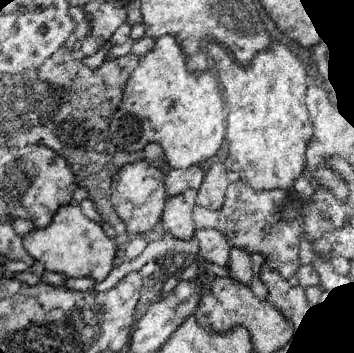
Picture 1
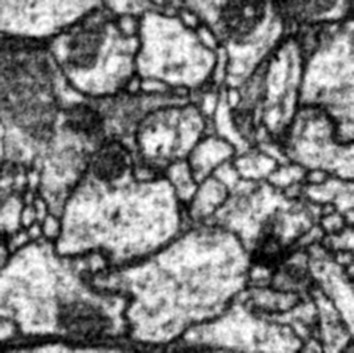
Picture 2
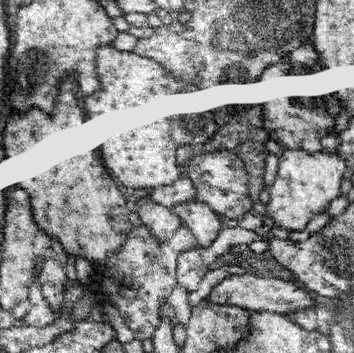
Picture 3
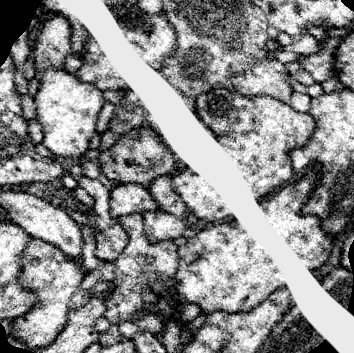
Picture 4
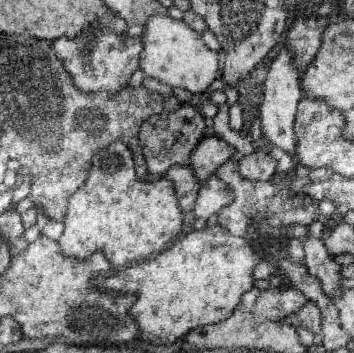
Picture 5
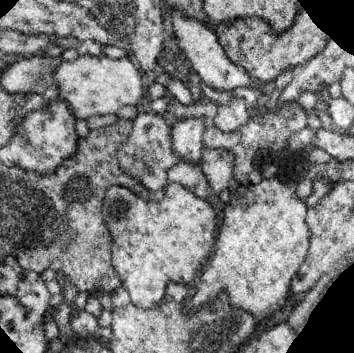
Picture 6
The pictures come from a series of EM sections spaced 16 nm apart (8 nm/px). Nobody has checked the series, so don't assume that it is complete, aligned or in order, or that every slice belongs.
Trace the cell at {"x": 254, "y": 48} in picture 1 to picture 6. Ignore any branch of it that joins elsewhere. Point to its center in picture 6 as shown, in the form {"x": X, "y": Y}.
{"x": 163, "y": 349}

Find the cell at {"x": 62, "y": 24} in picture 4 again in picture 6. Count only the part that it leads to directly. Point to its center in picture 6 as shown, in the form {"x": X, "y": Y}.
{"x": 30, "y": 75}

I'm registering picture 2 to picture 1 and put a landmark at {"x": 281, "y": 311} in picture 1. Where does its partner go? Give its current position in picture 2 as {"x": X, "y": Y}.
{"x": 346, "y": 182}

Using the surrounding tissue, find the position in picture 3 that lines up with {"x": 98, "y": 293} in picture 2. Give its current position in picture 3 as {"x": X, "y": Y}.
{"x": 57, "y": 83}

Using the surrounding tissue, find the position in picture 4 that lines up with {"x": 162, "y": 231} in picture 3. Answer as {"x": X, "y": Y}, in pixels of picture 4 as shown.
{"x": 154, "y": 231}

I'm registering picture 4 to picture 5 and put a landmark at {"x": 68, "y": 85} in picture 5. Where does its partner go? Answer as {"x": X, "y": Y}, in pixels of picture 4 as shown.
{"x": 178, "y": 27}

